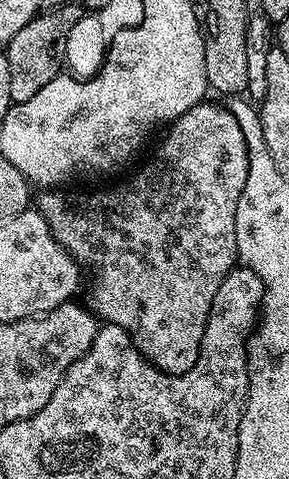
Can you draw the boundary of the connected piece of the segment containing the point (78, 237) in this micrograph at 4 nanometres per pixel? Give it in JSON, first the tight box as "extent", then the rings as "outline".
{"extent":[37,101,249,375],"outline":[[[204,101],[198,103],[189,113],[185,113],[170,124],[163,144],[155,151],[155,156],[148,161],[147,167],[139,171],[139,184],[135,187],[135,195],[122,195],[119,191],[99,191],[96,195],[79,195],[70,203],[63,193],[43,193],[37,199],[37,209],[45,217],[53,237],[63,247],[63,250],[75,260],[76,264],[91,270],[91,292],[85,300],[86,306],[92,315],[98,317],[104,324],[112,323],[125,333],[131,335],[135,347],[147,362],[151,363],[158,371],[167,375],[184,375],[199,356],[201,337],[205,333],[205,325],[209,321],[209,309],[213,305],[213,297],[217,297],[217,289],[221,289],[221,281],[230,271],[237,266],[239,250],[237,249],[237,233],[235,232],[235,214],[237,201],[241,197],[241,189],[245,189],[245,177],[249,175],[249,153],[245,145],[245,137],[241,133],[241,125],[232,117],[226,106],[218,107],[215,103]]]}

